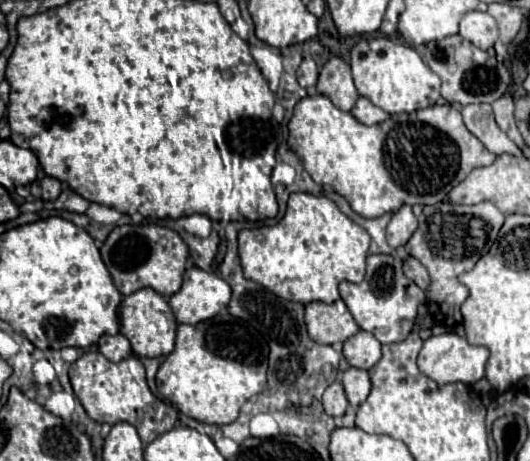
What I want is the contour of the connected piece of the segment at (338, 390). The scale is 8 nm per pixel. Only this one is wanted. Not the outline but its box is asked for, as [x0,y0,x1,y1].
[322,380,348,416]

